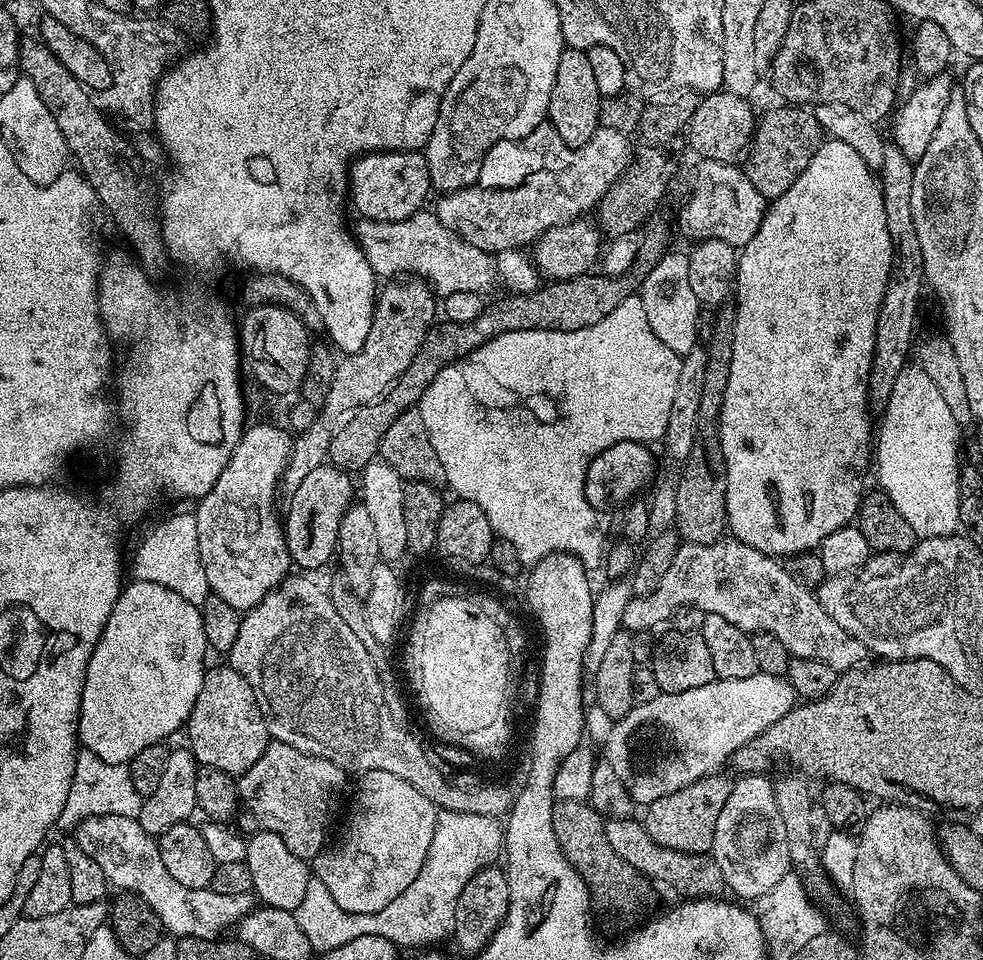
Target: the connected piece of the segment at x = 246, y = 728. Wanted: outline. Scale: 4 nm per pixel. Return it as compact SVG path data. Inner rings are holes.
M209 667L204 673L202 690L198 690L198 699L186 725L186 747L198 765L217 768L236 778L262 758L270 737L250 682L238 670L223 667Z

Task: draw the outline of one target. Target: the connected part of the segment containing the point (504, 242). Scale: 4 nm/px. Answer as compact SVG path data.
M542 123L534 130L530 130L530 134L526 134L520 141L511 145L512 153L507 156L506 153L500 152L504 150L496 150L491 153L491 163L504 164L508 160L508 177L504 180L504 188L480 188L481 186L473 186L464 188L461 192L449 192L439 197L440 201L434 205L436 217L443 222L446 228L449 228L453 234L460 236L466 242L470 242L470 246L478 246L483 252L489 254L507 254L513 250L523 249L523 244L527 246L535 245L541 236L552 231L553 228L561 228L563 224L569 224L572 220L581 219L585 214L590 213L599 205L600 200L610 190L611 186L630 165L630 140L627 135L618 130L610 130L609 128L599 127L590 138L590 142L586 142L581 148L572 148L569 144L564 144L562 138L558 138L558 130L554 130L554 126L550 123Z

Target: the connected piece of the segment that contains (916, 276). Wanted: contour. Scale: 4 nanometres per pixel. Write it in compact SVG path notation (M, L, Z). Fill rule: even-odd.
M885 143L878 179L886 210L886 230L890 230L892 239L893 257L890 278L886 282L886 294L878 310L874 334L874 358L868 375L868 406L876 414L883 413L887 408L890 390L894 390L898 374L909 363L910 353L914 348L912 331L916 328L916 315L920 312L920 291L925 291L926 288L922 246L918 246L918 234L914 234L914 213L910 211L910 193L914 187L913 161L908 160L906 154L902 154L902 150L895 144Z

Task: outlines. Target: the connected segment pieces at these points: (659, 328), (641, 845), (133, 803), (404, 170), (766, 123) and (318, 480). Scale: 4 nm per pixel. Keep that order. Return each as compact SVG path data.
M672 250L665 254L640 285L638 295L646 310L646 322L650 330L654 330L656 337L666 342L670 350L683 354L697 347L697 327L702 320L702 305L698 298L694 298L694 289L690 287L688 258L683 251Z
M627 816L605 819L604 833L606 842L610 842L614 854L618 854L622 862L626 862L649 881L657 880L658 883L673 888L680 898L716 898L723 893L720 891L725 891L724 875L711 854L679 852L666 846L658 846L658 842L654 842L654 838L646 834L639 819Z
M77 751L74 778L70 782L70 794L66 794L66 806L62 810L58 824L62 829L75 829L77 824L86 818L116 814L118 816L134 816L139 814L145 797L134 790L134 778L130 778L127 764L111 764L102 762L93 752Z
M423 151L369 152L351 161L348 173L350 204L365 220L402 222L425 207L424 199L433 191L428 158Z
M780 106L772 108L764 117L759 117L752 133L752 143L748 145L742 167L746 178L754 184L754 190L764 196L765 201L776 200L794 182L798 182L798 174L810 166L810 158L820 148L825 139L824 131L818 126L815 115L804 106Z
M326 462L322 466L318 466L318 470L312 471L298 485L298 490L290 493L289 500L292 501L288 504L288 513L283 513L282 523L284 526L284 541L288 547L288 553L293 565L297 569L308 570L304 568L320 568L331 556L333 559L337 555L342 518L354 500L354 497L352 497L352 484L354 488L354 480L349 473L345 472L343 468L336 468L331 462Z

